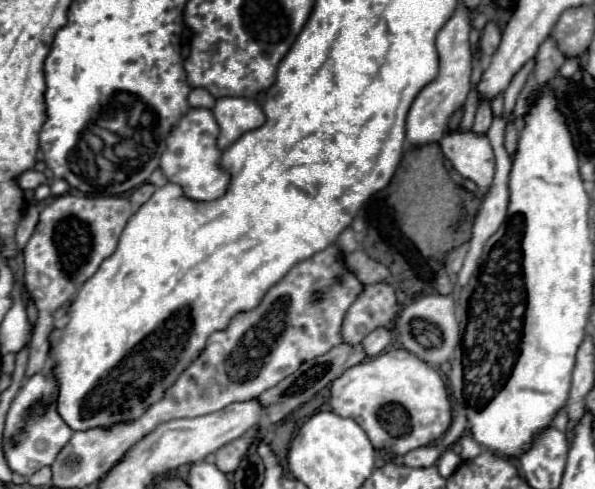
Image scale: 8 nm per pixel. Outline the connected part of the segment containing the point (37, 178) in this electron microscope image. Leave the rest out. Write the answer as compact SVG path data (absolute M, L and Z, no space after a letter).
M26 170L22 172L18 178L16 178L16 184L22 188L22 190L34 190L36 186L44 184L46 182L46 176L42 172L36 172L36 170Z

